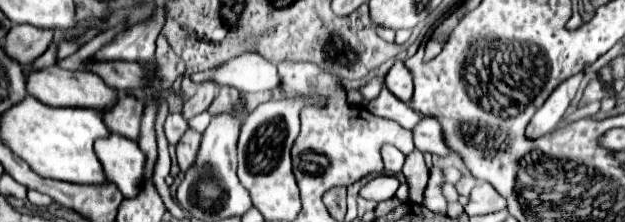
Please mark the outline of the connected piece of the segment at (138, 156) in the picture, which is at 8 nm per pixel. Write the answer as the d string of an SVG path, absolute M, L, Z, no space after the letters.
M111 133L95 141L95 155L103 165L107 181L115 183L123 197L137 195L139 177L143 177L145 167L145 155L137 147L137 141Z

